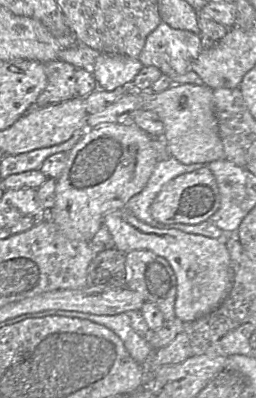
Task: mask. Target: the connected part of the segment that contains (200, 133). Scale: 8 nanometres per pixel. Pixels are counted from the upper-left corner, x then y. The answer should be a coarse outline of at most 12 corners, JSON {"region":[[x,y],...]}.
{"region":[[173,85],[142,94],[163,122],[169,156],[225,159],[213,89]]}

